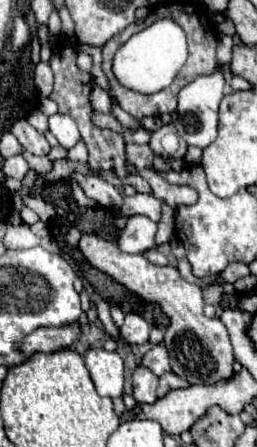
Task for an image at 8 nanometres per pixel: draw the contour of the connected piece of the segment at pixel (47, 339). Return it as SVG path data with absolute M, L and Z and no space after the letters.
M79 324L65 328L37 328L35 332L23 336L23 344L19 344L19 352L31 356L35 352L55 352L71 346L81 332Z

